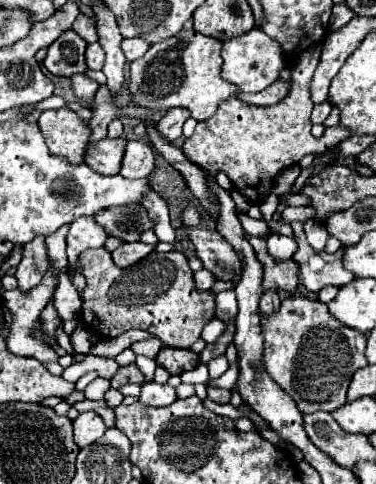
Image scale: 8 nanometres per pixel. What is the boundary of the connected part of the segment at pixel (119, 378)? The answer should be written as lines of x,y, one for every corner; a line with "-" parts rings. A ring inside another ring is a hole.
135,363
125,365
125,367
119,367
117,373
111,379
111,387
113,389
121,389
127,383
137,383
137,385
143,385
145,383
145,375
139,371
139,367

